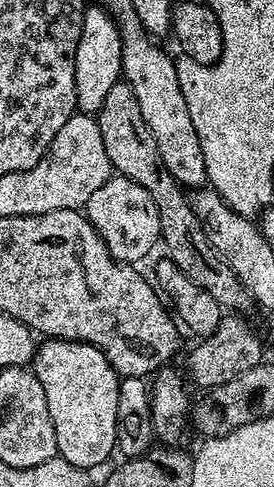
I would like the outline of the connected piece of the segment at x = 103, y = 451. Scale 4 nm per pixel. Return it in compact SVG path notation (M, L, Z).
M47 338L36 347L33 371L45 389L53 434L57 434L57 455L78 468L95 470L117 452L118 372L97 346L76 340Z

